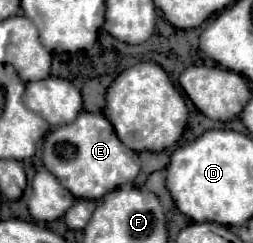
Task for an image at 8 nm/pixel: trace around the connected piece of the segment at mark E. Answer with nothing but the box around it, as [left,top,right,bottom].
[43,112,139,200]

